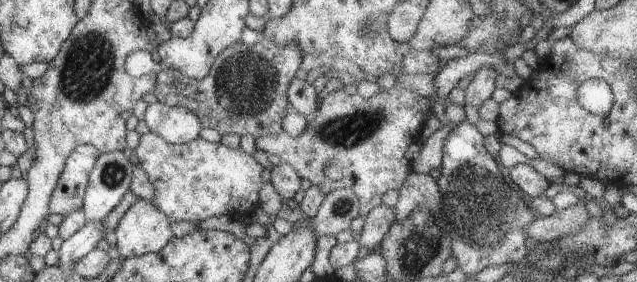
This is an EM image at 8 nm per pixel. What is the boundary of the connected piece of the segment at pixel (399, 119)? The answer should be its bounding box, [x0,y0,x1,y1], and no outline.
[256,81,434,218]

